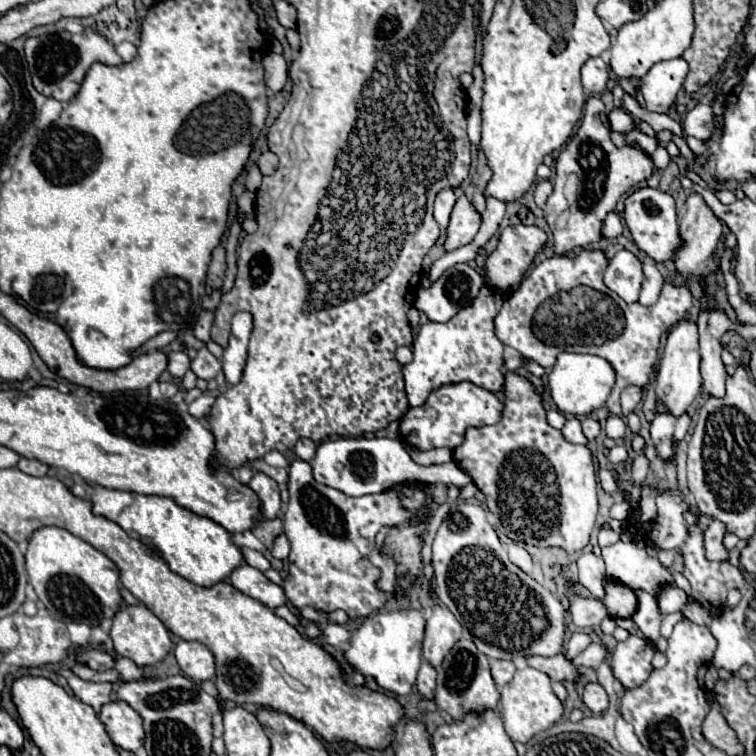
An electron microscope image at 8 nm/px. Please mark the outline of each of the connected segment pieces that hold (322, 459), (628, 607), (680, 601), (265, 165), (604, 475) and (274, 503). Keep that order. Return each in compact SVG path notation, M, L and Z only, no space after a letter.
M340 437L336 441L324 441L316 449L316 457L310 461L314 479L322 485L334 487L350 497L360 497L366 493L382 493L394 485L410 483L410 481L424 481L424 483L446 483L464 487L472 481L472 477L462 471L454 461L444 465L430 465L422 467L412 461L404 445L400 445L398 439L388 437Z
M612 581L606 585L606 597L602 599L602 603L608 607L612 617L632 617L638 605L632 589Z
M666 589L658 597L658 607L664 615L666 613L676 613L686 605L686 601L688 601L688 595L682 589Z
M264 151L258 157L258 167L260 167L262 175L272 175L274 169L276 169L276 165L278 165L278 157L272 151Z
M600 468L598 470L598 478L602 488L606 490L606 492L611 493L617 491L615 481L608 470Z
M254 473L252 481L248 483L252 491L256 491L260 501L260 515L264 519L276 519L280 513L280 491L278 483L266 477L264 473Z

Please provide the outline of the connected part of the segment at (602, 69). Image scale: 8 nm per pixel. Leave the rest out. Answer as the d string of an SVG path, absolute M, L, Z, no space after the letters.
M588 57L582 65L582 85L592 95L600 95L606 91L606 83L610 79L608 65L602 57Z

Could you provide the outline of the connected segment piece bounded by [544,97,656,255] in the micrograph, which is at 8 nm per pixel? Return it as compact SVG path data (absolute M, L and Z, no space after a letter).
M590 97L580 127L556 159L554 191L544 205L544 217L554 235L554 251L564 255L576 247L598 243L602 239L602 223L616 209L618 199L654 171L652 159L642 151L628 145L622 149L612 145L606 107L598 97Z

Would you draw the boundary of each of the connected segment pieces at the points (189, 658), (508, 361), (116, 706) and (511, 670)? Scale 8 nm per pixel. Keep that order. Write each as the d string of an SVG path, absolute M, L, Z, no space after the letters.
M180 641L176 645L176 661L184 675L188 675L192 681L202 683L214 679L214 655L210 649L198 641Z
M506 347L504 352L504 367L510 371L516 371L521 366L520 354L515 349Z
M126 701L106 703L98 717L118 747L126 751L138 751L144 745L142 717Z
M490 659L490 669L492 669L492 679L498 687L506 685L516 673L516 665L512 661L500 661L500 659Z

